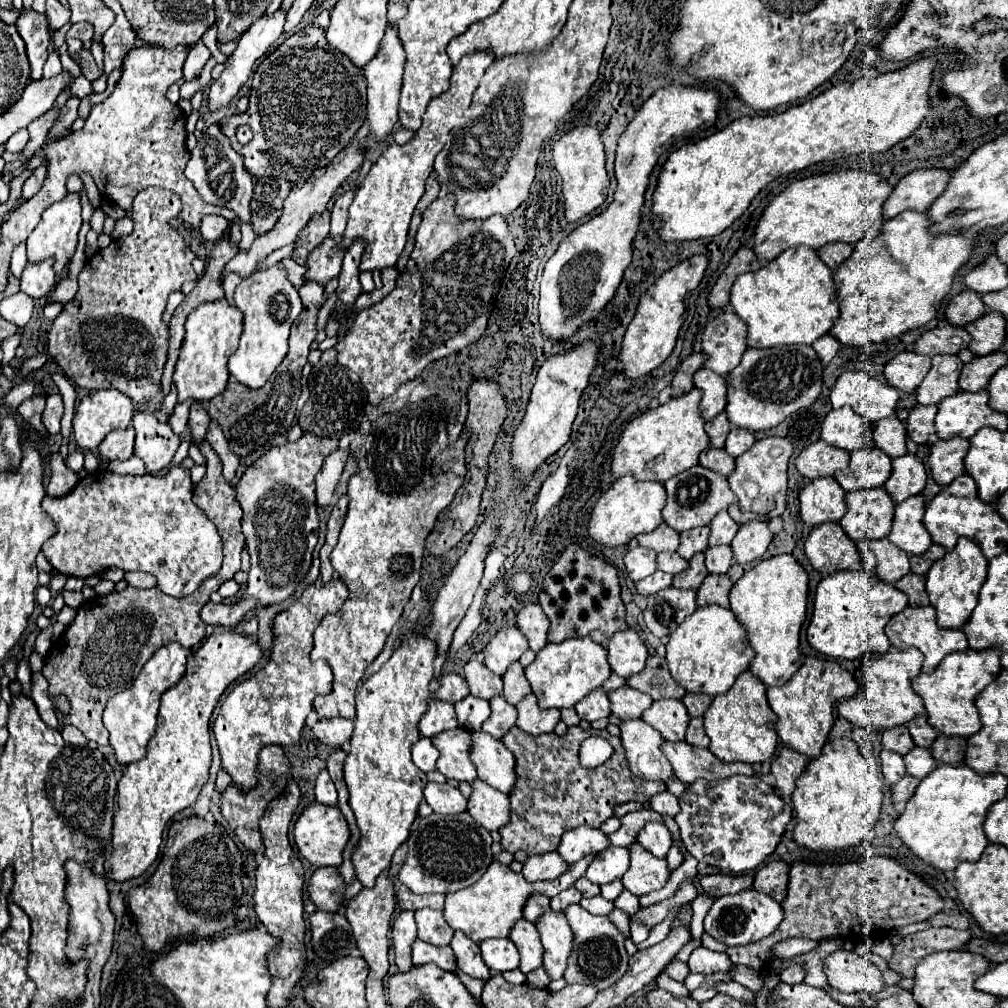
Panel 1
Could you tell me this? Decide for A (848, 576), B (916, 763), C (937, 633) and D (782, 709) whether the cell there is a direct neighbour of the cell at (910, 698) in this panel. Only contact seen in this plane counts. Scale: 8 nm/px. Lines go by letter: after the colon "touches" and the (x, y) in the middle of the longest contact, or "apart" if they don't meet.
A: touches (879, 654)
B: apart
C: touches (914, 647)
D: touches (846, 698)

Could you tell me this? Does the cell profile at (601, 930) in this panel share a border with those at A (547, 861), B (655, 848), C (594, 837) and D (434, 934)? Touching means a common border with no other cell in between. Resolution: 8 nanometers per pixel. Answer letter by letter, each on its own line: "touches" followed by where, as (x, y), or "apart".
A: apart
B: apart
C: apart
D: apart

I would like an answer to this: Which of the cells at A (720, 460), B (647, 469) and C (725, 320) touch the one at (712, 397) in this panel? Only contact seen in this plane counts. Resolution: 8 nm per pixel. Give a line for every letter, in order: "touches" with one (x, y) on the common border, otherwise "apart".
A: apart
B: touches (699, 402)
C: touches (714, 371)

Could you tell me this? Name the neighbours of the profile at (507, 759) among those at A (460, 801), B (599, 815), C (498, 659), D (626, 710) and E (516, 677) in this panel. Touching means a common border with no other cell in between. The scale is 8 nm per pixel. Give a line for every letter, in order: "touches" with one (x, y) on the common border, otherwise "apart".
A: apart
B: touches (514, 766)
C: apart
D: apart
E: apart

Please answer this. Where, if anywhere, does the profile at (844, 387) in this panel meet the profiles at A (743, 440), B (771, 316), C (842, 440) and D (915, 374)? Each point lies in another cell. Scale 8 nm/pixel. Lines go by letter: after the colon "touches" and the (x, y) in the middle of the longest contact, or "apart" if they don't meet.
A: apart
B: apart
C: touches (854, 411)
D: touches (892, 385)

